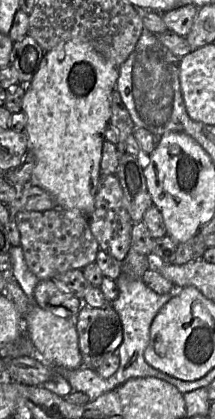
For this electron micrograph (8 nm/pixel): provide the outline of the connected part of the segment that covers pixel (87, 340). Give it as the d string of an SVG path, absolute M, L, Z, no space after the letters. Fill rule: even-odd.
M83 305L75 316L75 326L86 368L95 370L123 341L121 320L111 305L102 308Z

